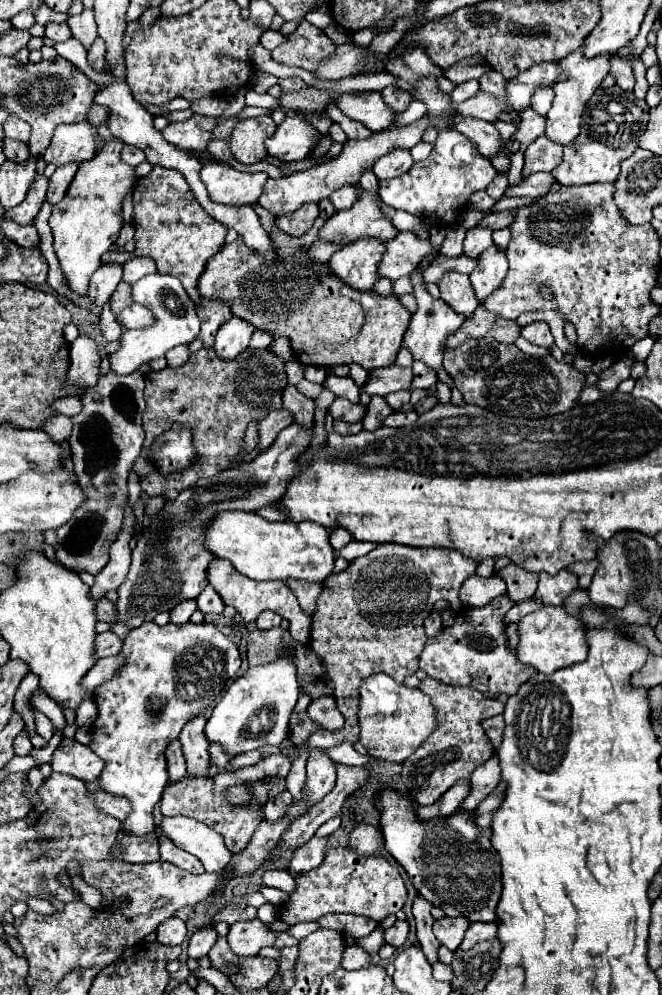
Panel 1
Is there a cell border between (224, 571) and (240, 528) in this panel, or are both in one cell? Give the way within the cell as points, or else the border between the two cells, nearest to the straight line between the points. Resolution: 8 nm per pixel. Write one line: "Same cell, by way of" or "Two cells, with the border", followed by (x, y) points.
Two cells, with the border (216, 558), (228, 559), (237, 568), (237, 571), (246, 575), (249, 579), (285, 582)

